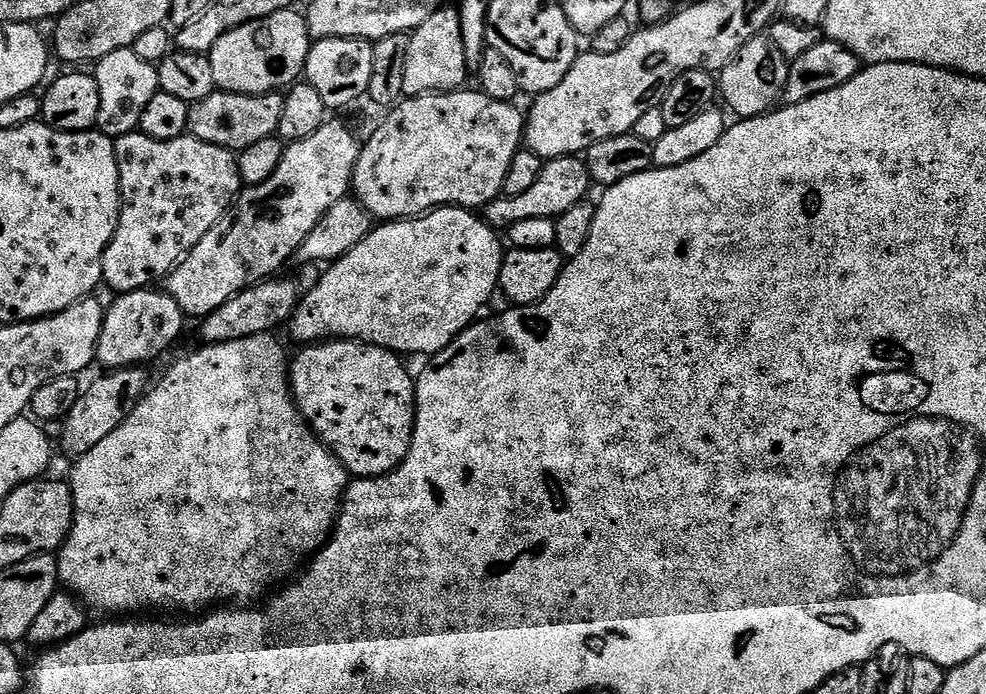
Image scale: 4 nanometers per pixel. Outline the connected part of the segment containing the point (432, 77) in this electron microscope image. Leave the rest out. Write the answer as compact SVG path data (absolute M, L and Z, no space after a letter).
M445 6L439 8L422 26L408 36L408 49L406 50L406 74L402 81L404 96L430 96L433 92L455 92L465 87L464 79L470 75L466 46L462 44L462 26L460 13L455 7Z

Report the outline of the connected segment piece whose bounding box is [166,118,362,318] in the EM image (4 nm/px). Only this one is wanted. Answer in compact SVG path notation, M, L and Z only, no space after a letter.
M335 118L329 119L317 132L310 134L310 138L302 138L298 142L288 144L278 170L274 170L274 174L270 174L266 182L245 187L236 203L210 230L210 234L206 234L206 238L202 238L198 246L190 249L182 263L168 275L167 294L178 302L185 317L208 316L251 284L259 284L261 280L275 277L279 273L276 271L291 256L293 259L299 253L302 242L310 234L310 230L318 226L326 210L330 210L334 202L349 195L361 147L361 137L358 138L352 133L350 125Z

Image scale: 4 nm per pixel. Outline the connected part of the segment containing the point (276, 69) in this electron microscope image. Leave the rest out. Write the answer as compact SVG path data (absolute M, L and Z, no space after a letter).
M287 8L246 26L238 26L238 30L230 30L230 34L222 34L207 57L219 91L265 96L267 92L287 90L303 77L306 54L313 43L308 35L307 19L301 13L299 16L296 10Z

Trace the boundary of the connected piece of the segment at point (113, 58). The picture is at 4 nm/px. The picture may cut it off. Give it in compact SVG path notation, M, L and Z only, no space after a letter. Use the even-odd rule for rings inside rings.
M123 48L104 56L103 59L97 61L95 68L94 75L98 82L101 99L97 129L104 136L115 140L139 127L142 111L146 110L147 103L159 91L157 67L142 60L132 48Z

